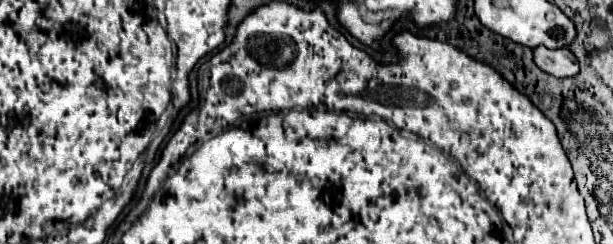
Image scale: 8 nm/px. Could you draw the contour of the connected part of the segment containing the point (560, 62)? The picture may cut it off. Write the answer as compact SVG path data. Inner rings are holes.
M536 48L534 50L534 60L538 68L542 68L546 74L552 74L556 78L566 78L566 76L576 76L580 72L576 56L568 50L548 50L548 48Z

